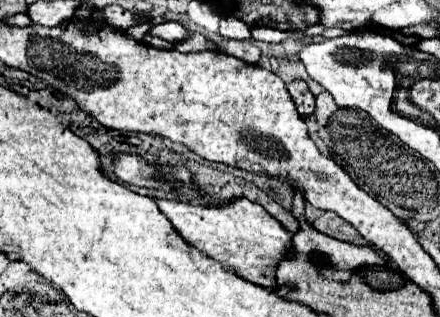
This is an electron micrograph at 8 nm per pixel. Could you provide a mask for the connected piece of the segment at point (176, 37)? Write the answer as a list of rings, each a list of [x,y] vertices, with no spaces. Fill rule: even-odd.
[[[161,22],[157,26],[153,26],[149,30],[149,34],[153,36],[159,36],[163,40],[169,40],[169,42],[183,42],[189,38],[189,30],[185,26],[181,26],[179,22]]]

